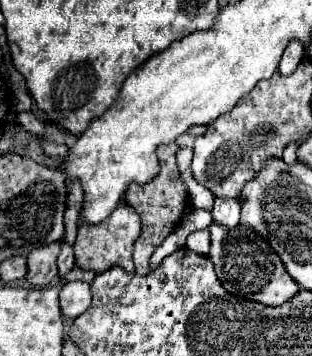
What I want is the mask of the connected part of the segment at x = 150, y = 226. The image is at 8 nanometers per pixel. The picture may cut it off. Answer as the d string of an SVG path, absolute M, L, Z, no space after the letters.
M176 142L158 146L156 148L156 156L158 156L158 162L160 162L160 172L148 184L132 182L128 192L126 192L126 196L124 196L126 204L130 204L138 212L138 216L142 220L142 232L140 232L138 240L134 242L134 254L132 254L134 266L136 266L136 274L140 274L140 276L148 274L148 260L150 260L154 248L160 246L162 240L174 230L176 222L182 216L184 206L188 204L188 192L182 186L180 174L178 174L178 168L176 168L176 158L174 158L176 150L178 150Z

